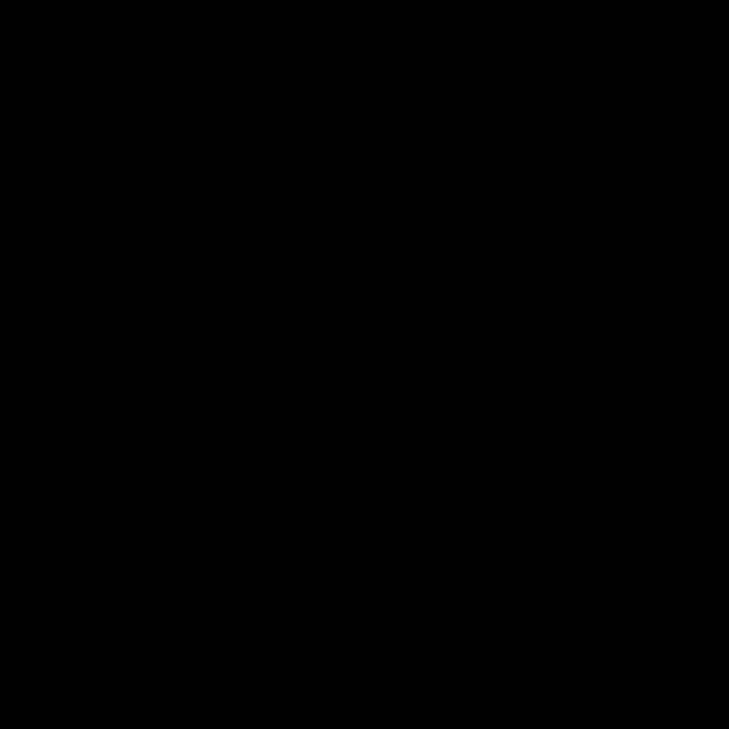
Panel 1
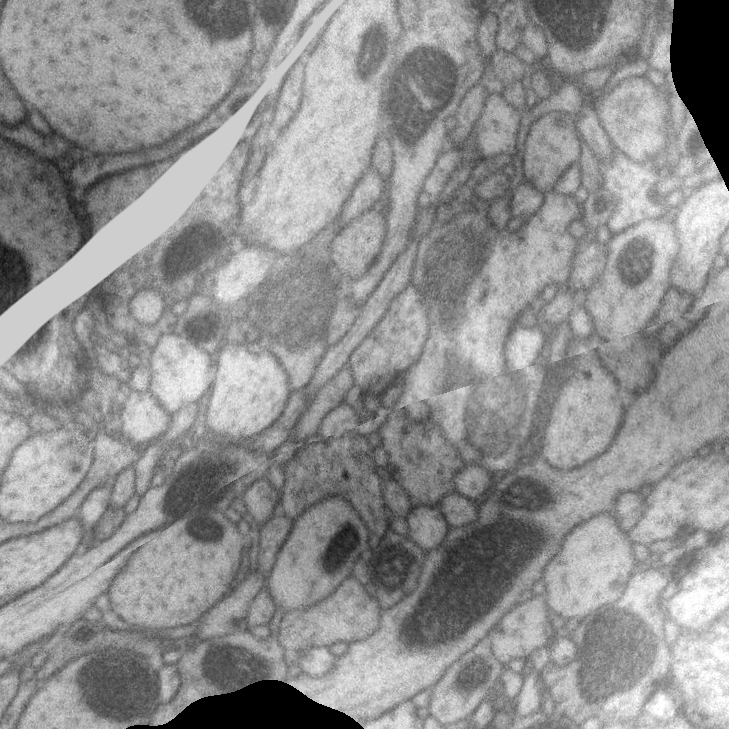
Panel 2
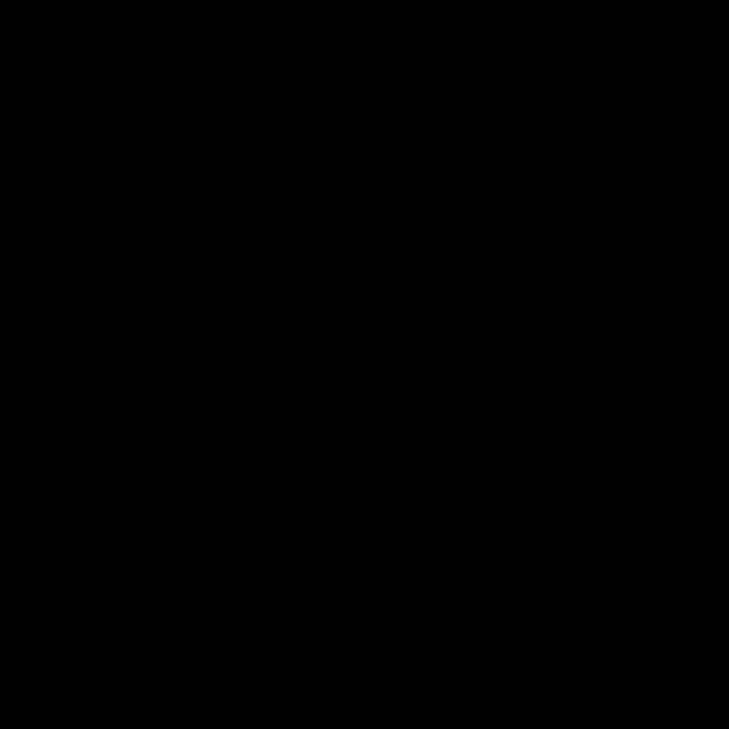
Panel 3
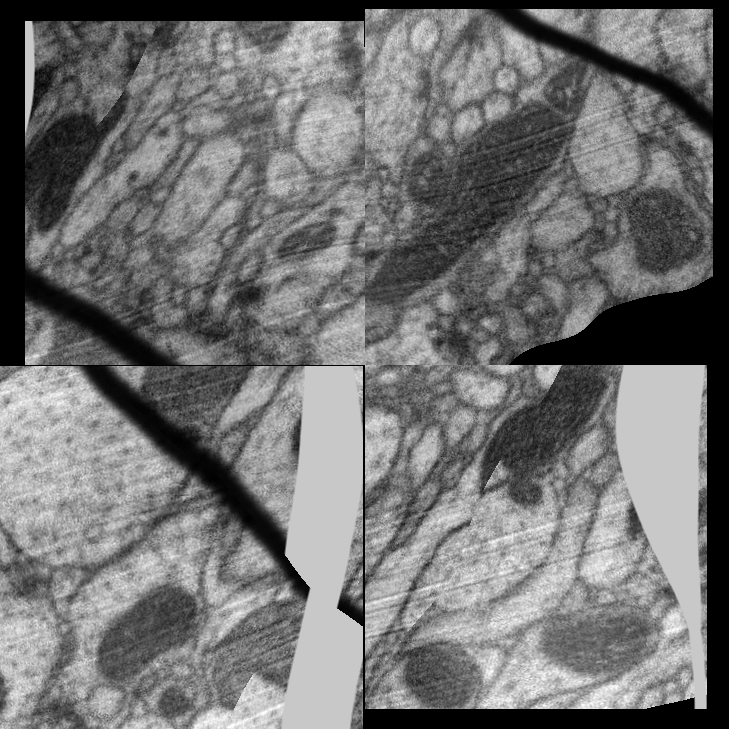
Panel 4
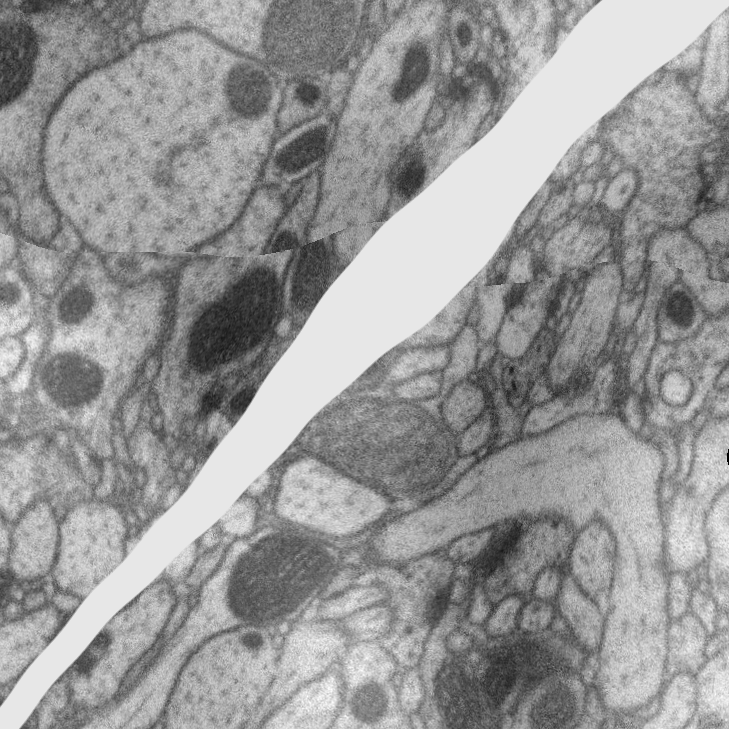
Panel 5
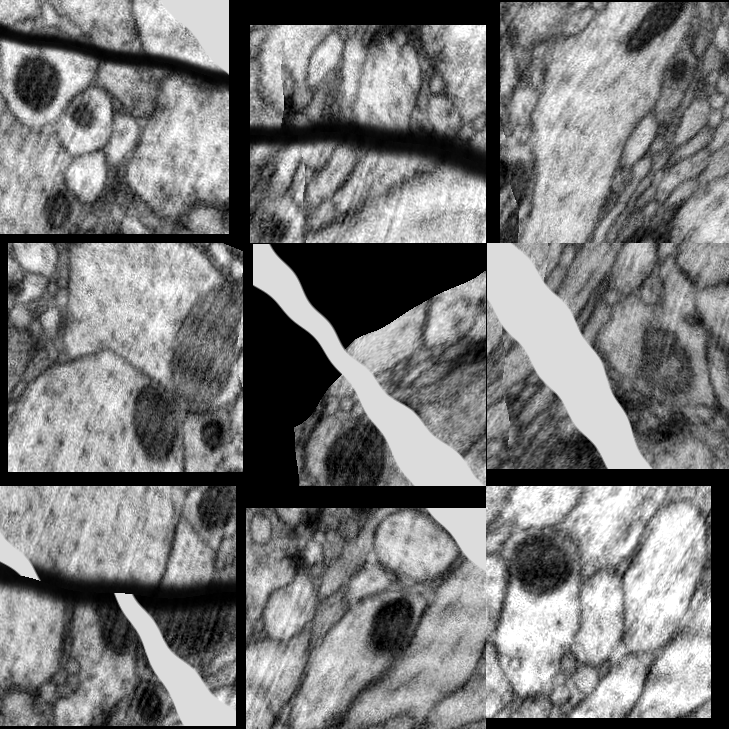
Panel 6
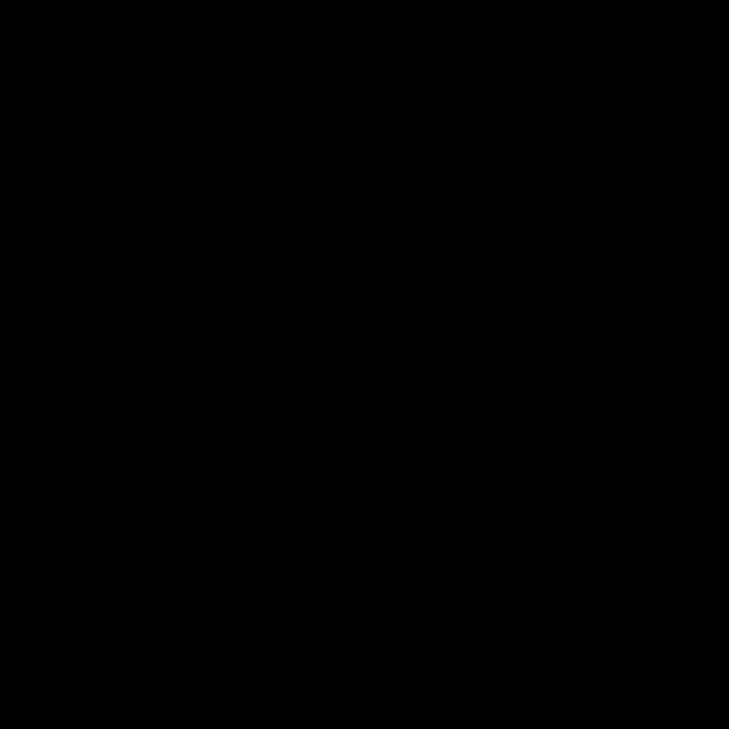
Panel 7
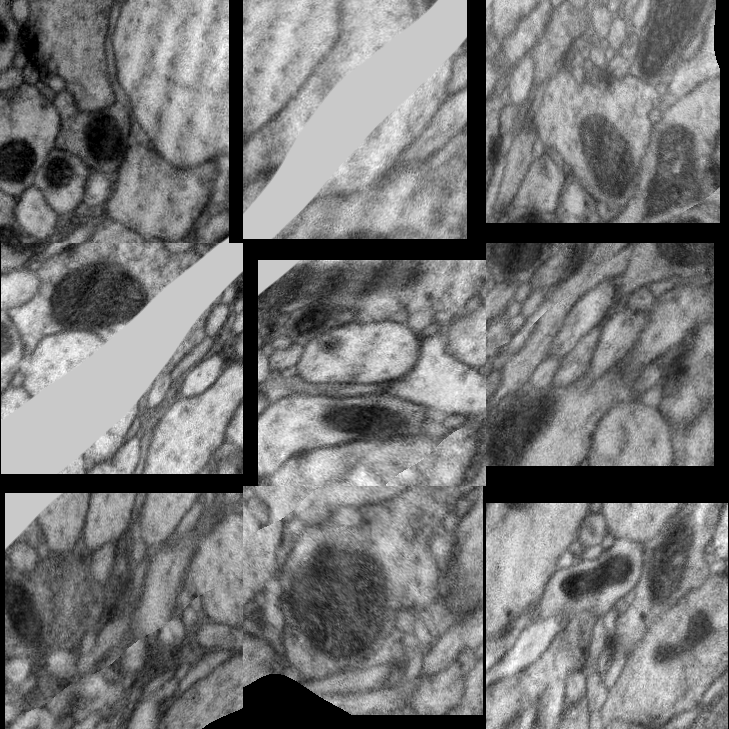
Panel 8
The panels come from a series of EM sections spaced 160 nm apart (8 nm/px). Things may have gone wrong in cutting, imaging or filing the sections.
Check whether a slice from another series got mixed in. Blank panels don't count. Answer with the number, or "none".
none

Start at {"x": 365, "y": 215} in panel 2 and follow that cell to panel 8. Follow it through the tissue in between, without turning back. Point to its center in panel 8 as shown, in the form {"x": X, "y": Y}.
{"x": 478, "y": 337}

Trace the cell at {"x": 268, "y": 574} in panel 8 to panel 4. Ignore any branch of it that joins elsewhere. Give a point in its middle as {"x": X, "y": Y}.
{"x": 499, "y": 537}

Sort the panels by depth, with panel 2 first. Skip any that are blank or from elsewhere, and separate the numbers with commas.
2, 4, 5, 6, 8

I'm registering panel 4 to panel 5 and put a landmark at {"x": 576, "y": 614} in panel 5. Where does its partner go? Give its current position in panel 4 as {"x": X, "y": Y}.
{"x": 547, "y": 94}

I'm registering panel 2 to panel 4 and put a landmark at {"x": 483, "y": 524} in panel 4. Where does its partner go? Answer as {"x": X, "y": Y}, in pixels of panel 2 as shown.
{"x": 171, "y": 556}

